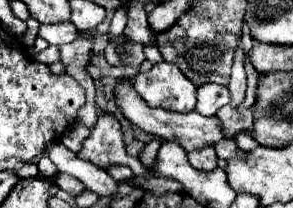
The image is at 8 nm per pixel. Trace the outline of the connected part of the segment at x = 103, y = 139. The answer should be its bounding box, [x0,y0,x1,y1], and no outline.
[77,113,147,177]

